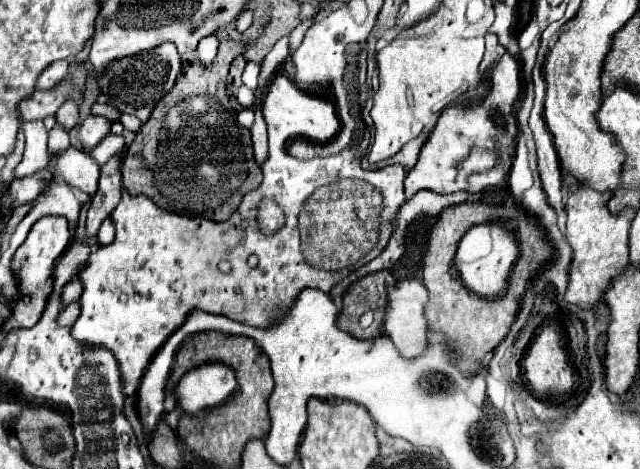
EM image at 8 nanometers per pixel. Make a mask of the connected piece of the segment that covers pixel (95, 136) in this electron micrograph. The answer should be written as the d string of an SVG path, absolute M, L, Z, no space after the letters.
M93 115L93 117L85 119L85 123L81 125L79 137L81 137L81 141L85 143L87 149L93 149L109 133L109 129L111 129L111 123L105 117Z

